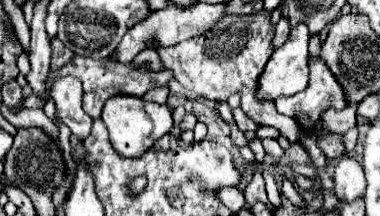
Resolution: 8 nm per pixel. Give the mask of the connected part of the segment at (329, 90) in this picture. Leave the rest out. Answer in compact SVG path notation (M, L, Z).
M309 57L309 69L311 75L307 89L291 97L279 97L279 101L275 103L277 111L291 115L303 133L315 131L327 107L347 107L347 95L335 81L335 75L327 69L327 63L321 57Z

